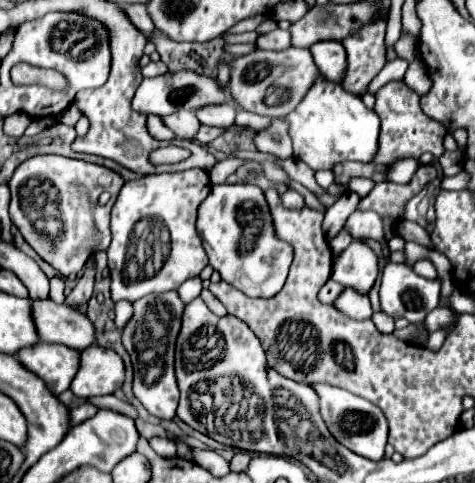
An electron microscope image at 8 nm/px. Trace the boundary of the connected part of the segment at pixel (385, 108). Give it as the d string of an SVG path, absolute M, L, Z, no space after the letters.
M393 80L381 86L375 92L375 112L381 118L381 134L379 134L379 152L373 160L373 164L391 164L391 160L401 158L415 158L419 160L421 154L429 152L435 158L443 154L443 138L447 134L445 126L441 122L431 120L429 116L423 116L423 110L419 106L419 94L407 88L403 80Z

